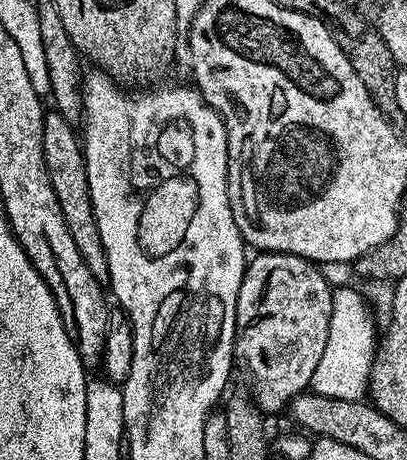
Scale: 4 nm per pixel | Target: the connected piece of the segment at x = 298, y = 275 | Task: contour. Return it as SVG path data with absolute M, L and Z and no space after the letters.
M258 252L249 257L246 265L246 273L240 282L240 294L236 298L236 329L234 333L234 359L244 371L250 375L249 395L254 401L254 405L258 411L263 414L269 412L278 412L287 407L290 402L298 395L304 393L311 387L313 382L313 374L320 363L320 358L323 357L324 346L328 339L329 322L332 317L332 300L335 289L332 287L331 281L328 279L325 271L313 260L306 260L302 256L296 254L288 254L287 252Z

